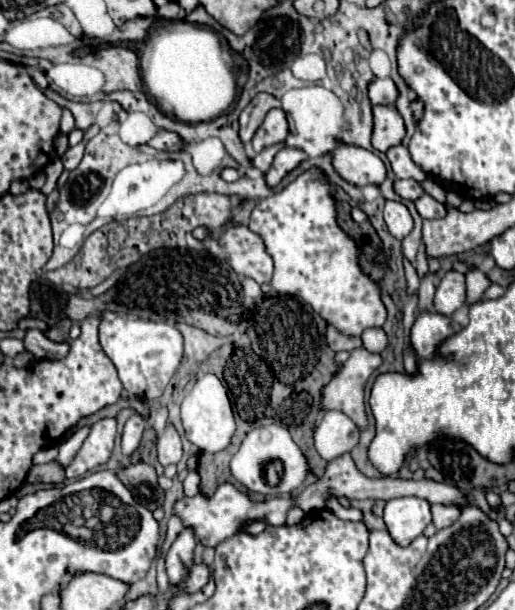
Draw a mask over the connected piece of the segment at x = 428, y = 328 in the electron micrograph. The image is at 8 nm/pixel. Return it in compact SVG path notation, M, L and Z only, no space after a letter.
M418 311L416 321L410 329L412 349L420 359L426 359L426 355L430 355L430 351L434 351L434 347L438 347L442 339L446 339L446 335L454 335L454 331L460 331L460 329L462 327L446 315Z

